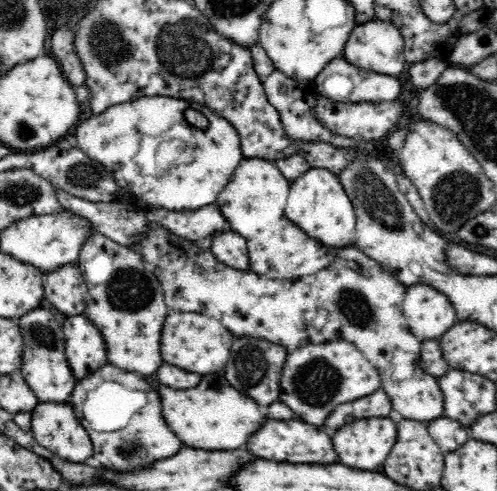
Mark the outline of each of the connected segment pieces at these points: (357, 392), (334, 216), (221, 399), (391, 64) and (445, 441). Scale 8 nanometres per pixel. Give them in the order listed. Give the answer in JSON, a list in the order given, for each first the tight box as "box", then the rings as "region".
[{"box":[279,340,382,428],"region":[[[336,340],[304,345],[286,356],[279,401],[294,411],[294,418],[323,428],[325,418],[340,404],[352,403],[380,389],[382,377],[354,343]]]},{"box":[285,167,356,247],"region":[[[310,167],[291,181],[285,216],[300,229],[329,247],[351,246],[356,228],[356,211],[336,173],[327,168]]]},{"box":[154,371,269,450],"region":[[[222,371],[201,375],[196,388],[174,390],[162,384],[154,385],[160,392],[164,420],[178,434],[178,438],[204,450],[234,450],[244,448],[248,438],[258,432],[269,417],[262,415],[260,406],[243,396],[228,382]]]},{"box":[343,18,407,76],"region":[[[376,18],[357,25],[350,34],[350,40],[344,48],[343,58],[357,67],[388,76],[399,76],[407,63],[404,58],[404,41],[399,28]]]},{"box":[426,416,469,453],"region":[[[442,416],[426,423],[430,436],[444,453],[460,448],[469,439],[469,430],[460,421]]]}]

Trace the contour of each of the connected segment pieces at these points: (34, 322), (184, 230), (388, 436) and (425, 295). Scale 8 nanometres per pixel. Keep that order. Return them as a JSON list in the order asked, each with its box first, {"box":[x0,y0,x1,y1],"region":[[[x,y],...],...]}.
[{"box":[15,306,78,403],"region":[[[42,306],[32,308],[30,312],[24,313],[24,316],[15,321],[19,324],[24,341],[22,368],[20,368],[24,380],[34,391],[39,403],[67,403],[78,380],[72,374],[65,353],[63,324],[56,320],[56,316],[50,310],[43,309]]]},{"box":[144,204,230,251],"region":[[[207,204],[193,211],[168,211],[162,208],[144,210],[149,222],[159,224],[168,232],[192,241],[202,250],[210,251],[212,238],[230,230],[222,212]]]},{"box":[332,417,396,470],"region":[[[390,417],[356,420],[332,436],[336,454],[350,468],[376,470],[396,442],[396,424]]]},{"box":[402,284,458,342],"region":[[[424,284],[407,287],[402,315],[420,342],[438,340],[458,322],[452,302],[436,288]]]}]

